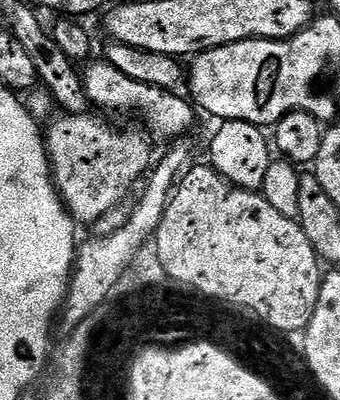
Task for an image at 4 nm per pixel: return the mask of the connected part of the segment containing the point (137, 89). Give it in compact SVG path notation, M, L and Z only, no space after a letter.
M103 58L95 60L93 59L82 72L89 105L96 107L97 104L98 107L105 108L108 112L137 112L142 119L149 120L156 127L156 132L162 139L172 140L168 142L179 141L191 130L192 123L195 122L196 116L198 117L198 112L187 99L183 100L183 95L167 92L158 86L134 82L130 78L126 78L126 74L122 74L122 70L110 66L107 60Z

